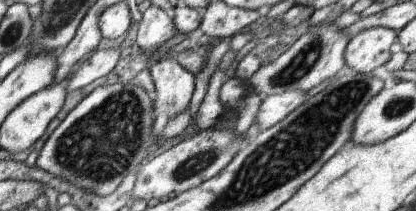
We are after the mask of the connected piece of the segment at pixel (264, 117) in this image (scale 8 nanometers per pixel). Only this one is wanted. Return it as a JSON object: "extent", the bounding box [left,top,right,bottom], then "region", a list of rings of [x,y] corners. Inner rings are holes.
{"extent":[253,91,307,130],"region":[[[286,91],[281,94],[263,97],[253,122],[260,130],[272,127],[282,121],[288,113],[296,109],[307,97],[307,91]]]}

